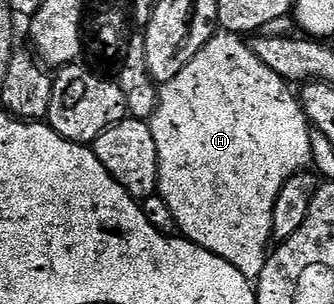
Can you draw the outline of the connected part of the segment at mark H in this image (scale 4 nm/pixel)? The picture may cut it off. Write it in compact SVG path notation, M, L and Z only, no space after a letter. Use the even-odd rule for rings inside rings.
M223 30L211 36L190 63L160 88L160 101L150 123L154 146L158 146L158 194L174 213L179 235L218 254L255 282L270 255L267 244L272 240L274 202L286 181L309 167L313 129L288 81L278 78L270 66L262 66L244 40L243 35Z

